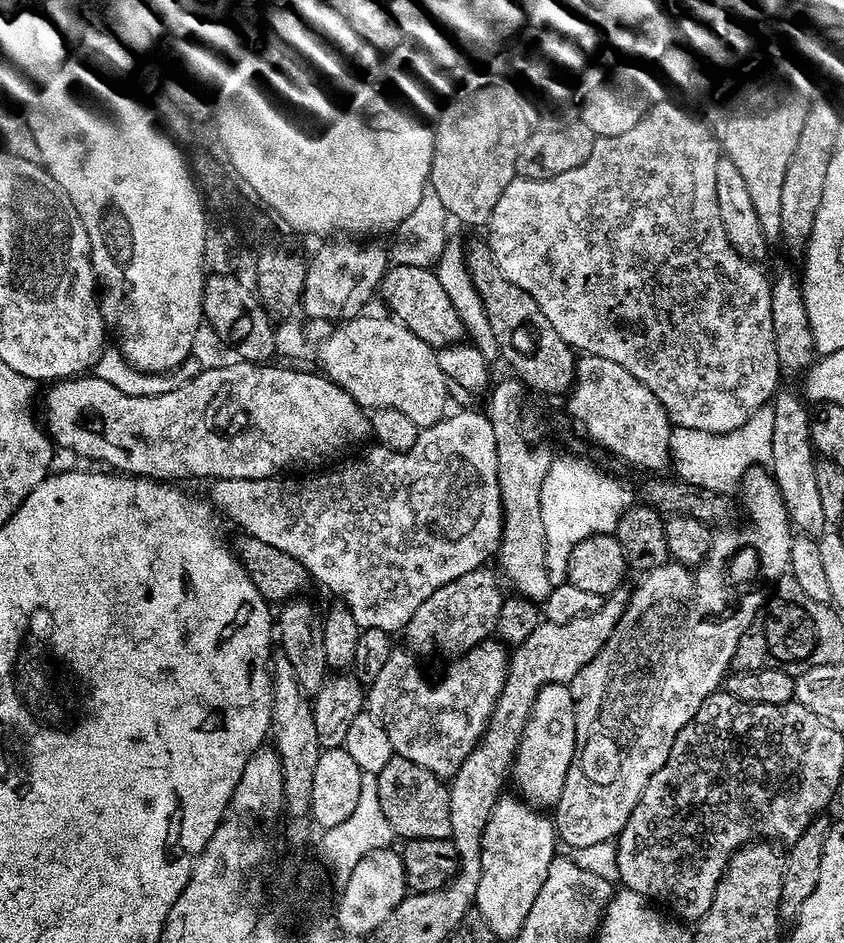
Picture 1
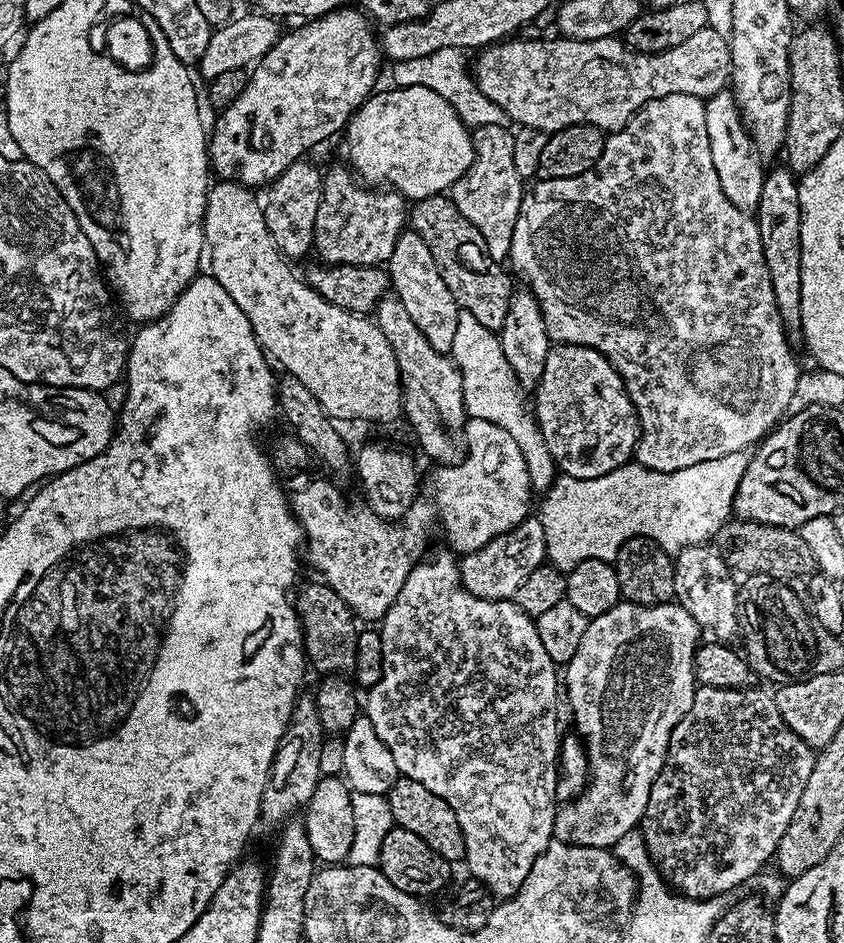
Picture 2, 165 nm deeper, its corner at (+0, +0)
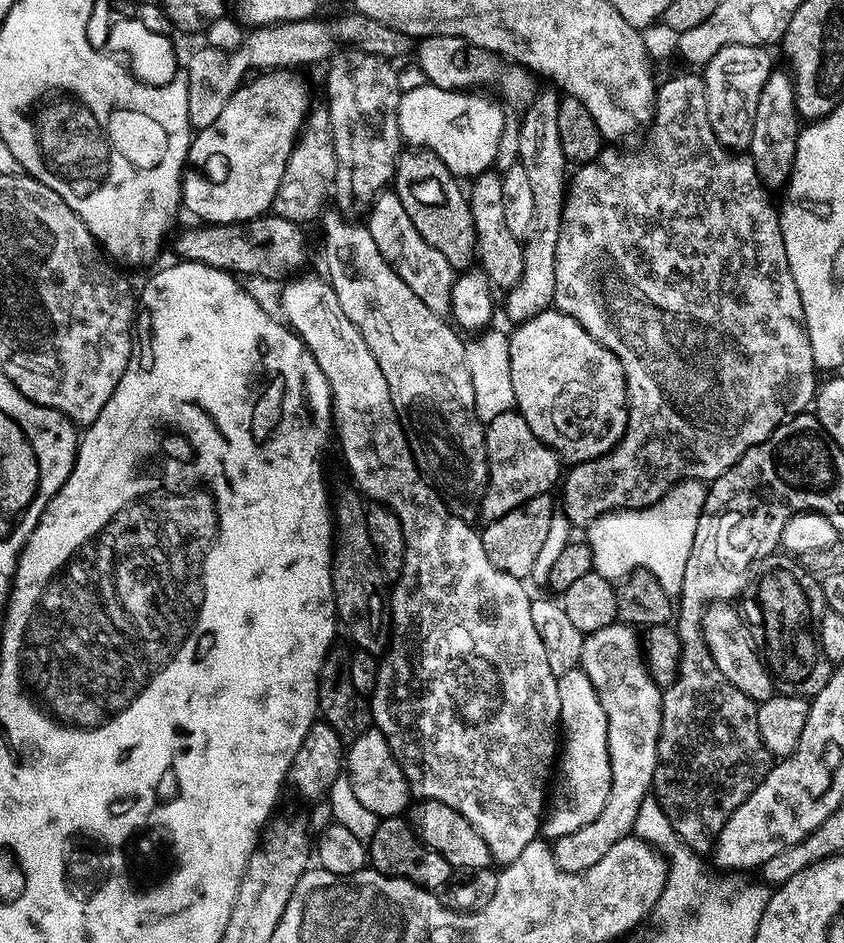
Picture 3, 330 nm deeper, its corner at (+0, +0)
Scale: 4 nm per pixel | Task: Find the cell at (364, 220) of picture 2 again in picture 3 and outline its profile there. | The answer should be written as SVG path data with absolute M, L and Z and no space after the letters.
M346 48L338 53L335 53L327 63L328 74L326 76L326 94L328 101L326 101L326 107L330 114L330 126L331 133L334 139L334 156L337 163L337 169L335 170L335 178L333 180L332 200L335 207L343 214L347 216L356 216L358 212L363 212L372 204L376 196L380 194L394 178L396 172L396 163L398 157L402 152L402 141L400 138L400 127L398 126L397 112L400 105L401 91L399 88L399 78L396 68L392 68L391 64L385 57L370 55L369 52L364 52L360 49Z

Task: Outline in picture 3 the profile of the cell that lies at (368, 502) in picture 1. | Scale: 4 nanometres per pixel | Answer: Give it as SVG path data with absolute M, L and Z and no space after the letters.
M519 411L498 414L487 421L484 441L488 451L488 488L480 502L479 515L485 516L485 521L500 519L508 511L522 507L528 499L551 493L555 484L557 487L562 476L562 461L554 449L536 437Z

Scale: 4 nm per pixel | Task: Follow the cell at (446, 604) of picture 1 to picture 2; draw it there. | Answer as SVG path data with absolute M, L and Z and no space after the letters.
M529 516L515 528L498 538L491 539L477 551L465 553L460 560L460 575L464 588L475 597L488 601L509 600L524 583L526 578L545 563L545 530L539 517Z

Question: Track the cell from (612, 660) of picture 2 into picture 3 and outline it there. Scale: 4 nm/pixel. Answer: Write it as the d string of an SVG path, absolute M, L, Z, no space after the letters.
M615 622L584 637L579 668L590 678L602 702L602 710L606 710L612 781L610 798L606 798L602 814L598 814L594 822L582 826L582 830L574 830L574 834L566 834L551 845L558 866L567 872L590 870L614 842L629 835L639 807L650 795L664 698L655 675L650 670L648 673L640 657L640 640L636 635L638 632L633 625Z

